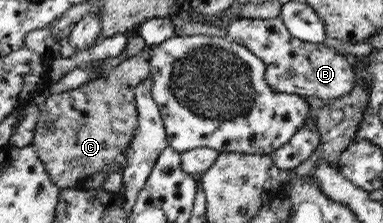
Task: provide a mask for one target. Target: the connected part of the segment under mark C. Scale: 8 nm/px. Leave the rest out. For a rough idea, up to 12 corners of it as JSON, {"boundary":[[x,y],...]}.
{"boundary":[[146,47],[46,98],[31,144],[59,190],[131,143]]}

